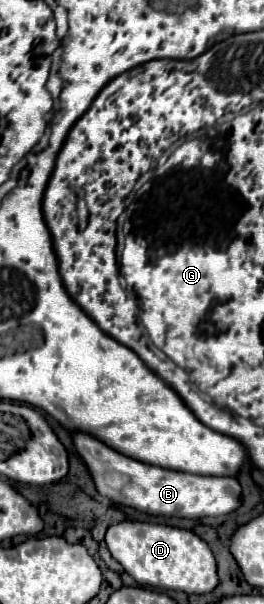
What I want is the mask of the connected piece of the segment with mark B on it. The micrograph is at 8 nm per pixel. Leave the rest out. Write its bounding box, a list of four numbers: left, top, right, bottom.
[73,433,241,519]

